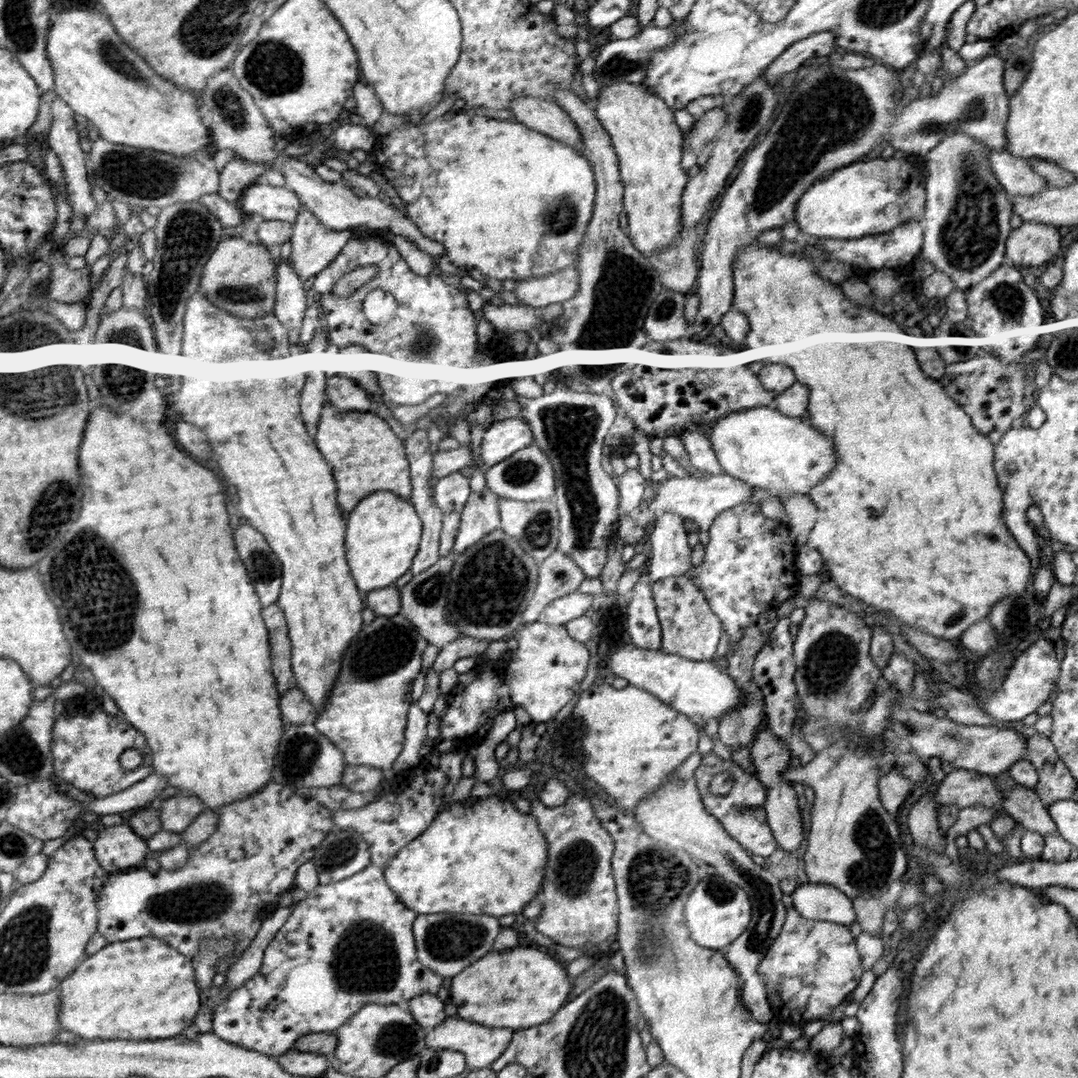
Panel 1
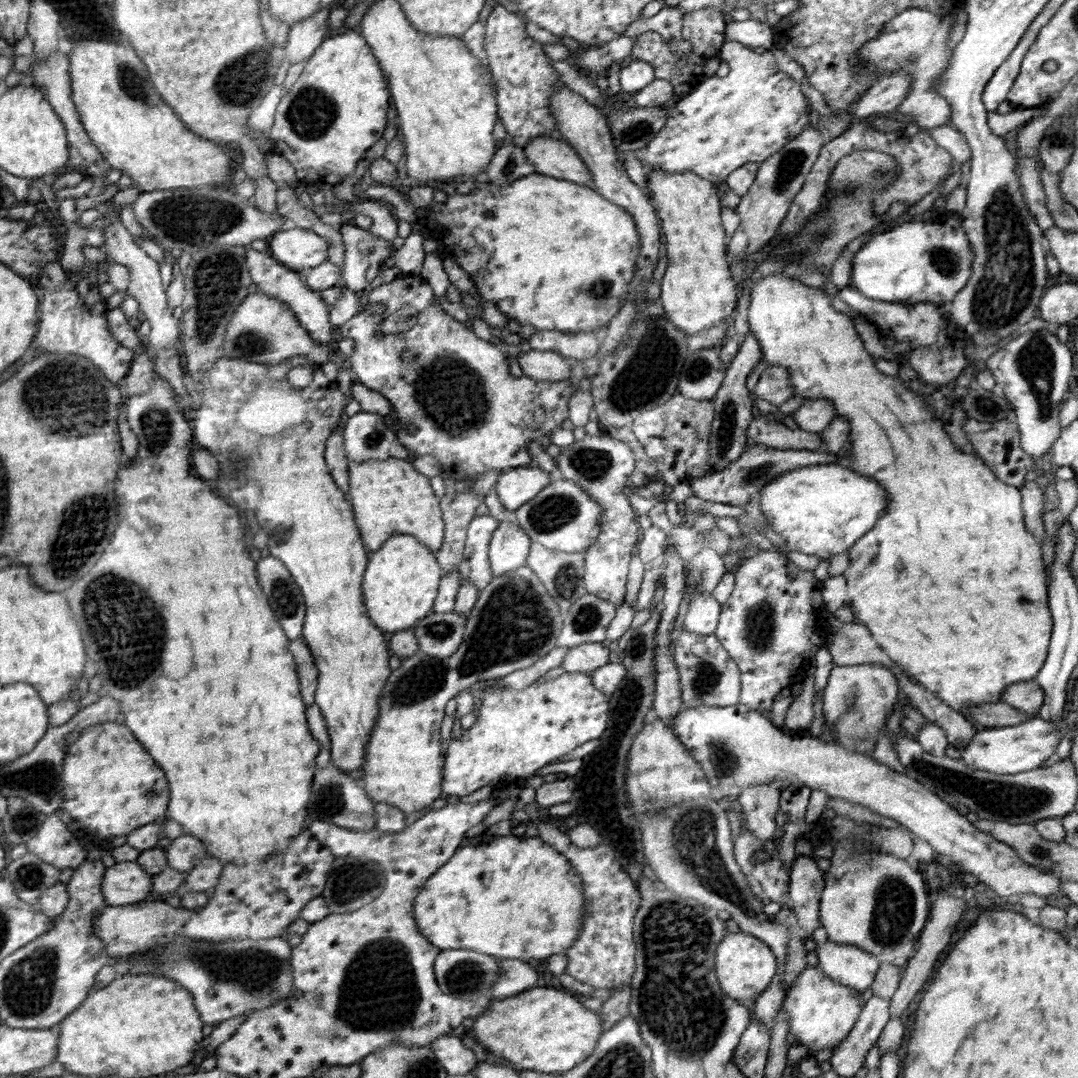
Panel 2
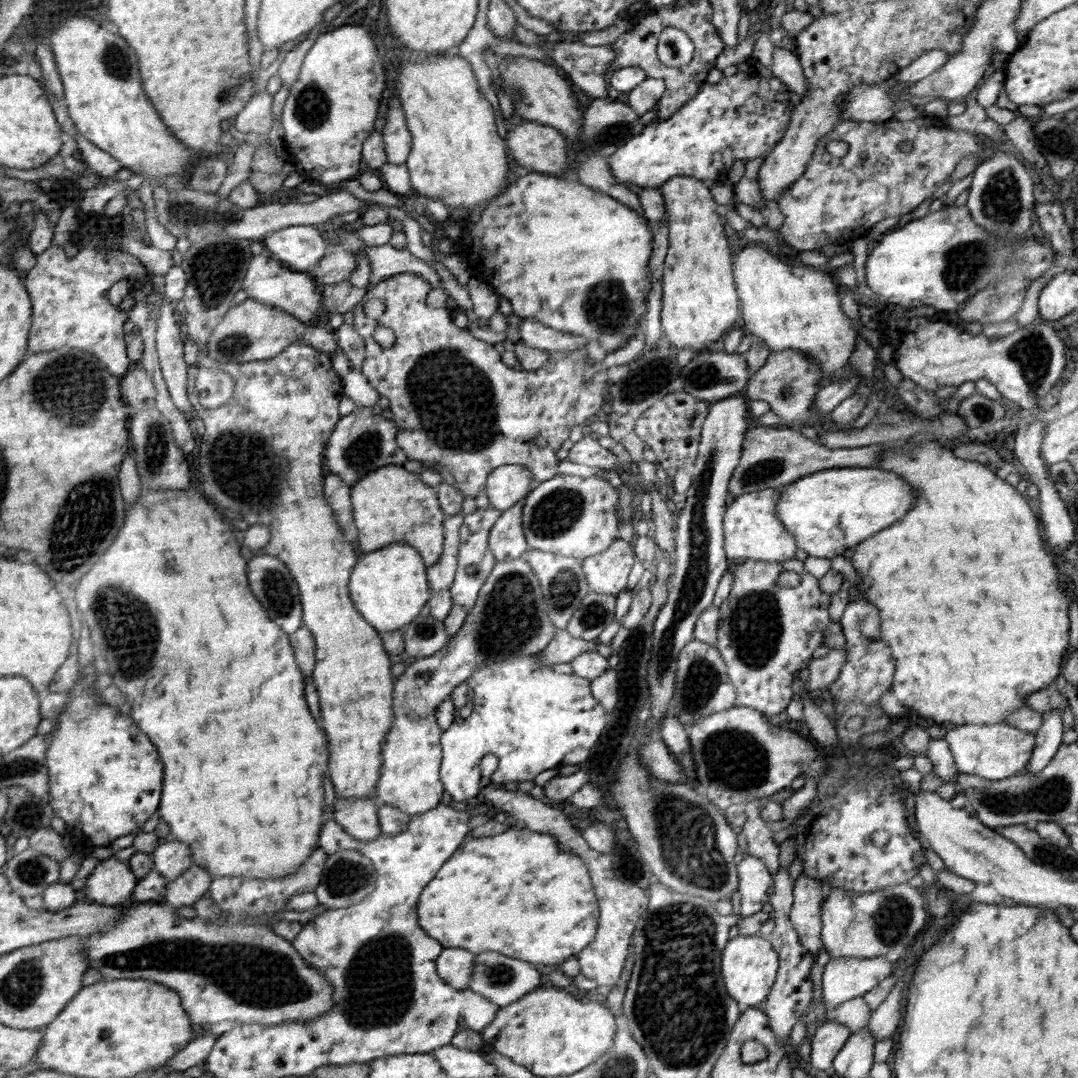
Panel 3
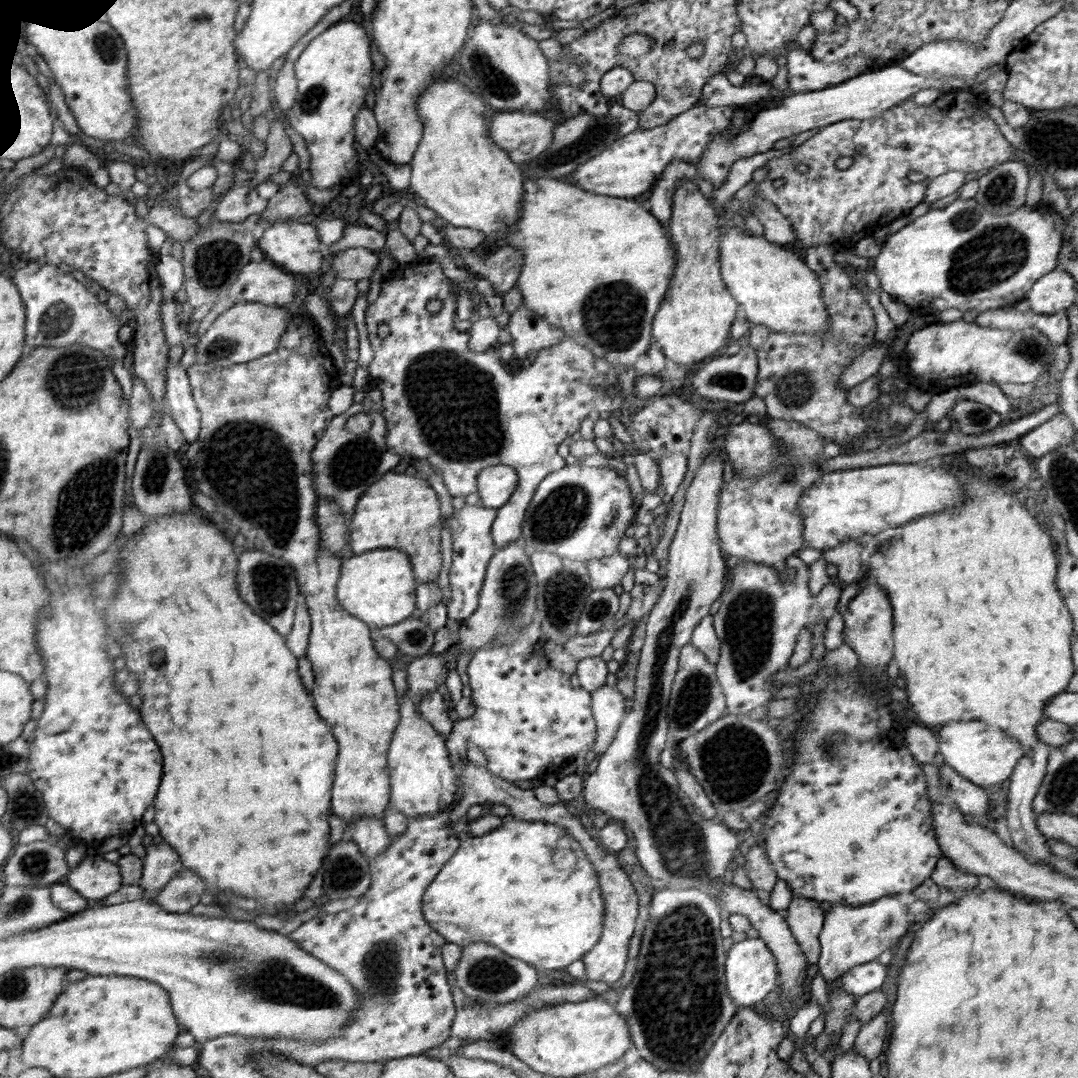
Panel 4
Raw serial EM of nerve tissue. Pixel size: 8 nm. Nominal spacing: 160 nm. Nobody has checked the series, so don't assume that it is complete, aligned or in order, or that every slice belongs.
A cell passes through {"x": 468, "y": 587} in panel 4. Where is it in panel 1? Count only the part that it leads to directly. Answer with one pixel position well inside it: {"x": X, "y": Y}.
{"x": 451, "y": 493}

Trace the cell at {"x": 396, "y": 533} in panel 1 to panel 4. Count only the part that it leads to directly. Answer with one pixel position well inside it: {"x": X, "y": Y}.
{"x": 378, "y": 586}

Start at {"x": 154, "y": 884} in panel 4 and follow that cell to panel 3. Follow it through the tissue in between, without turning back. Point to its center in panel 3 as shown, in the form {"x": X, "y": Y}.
{"x": 172, "y": 859}

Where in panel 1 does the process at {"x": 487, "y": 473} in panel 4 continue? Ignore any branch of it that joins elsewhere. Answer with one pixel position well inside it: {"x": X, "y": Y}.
{"x": 503, "y": 439}

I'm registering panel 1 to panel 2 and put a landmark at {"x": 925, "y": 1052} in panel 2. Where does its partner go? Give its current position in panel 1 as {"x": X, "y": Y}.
{"x": 909, "y": 1003}

